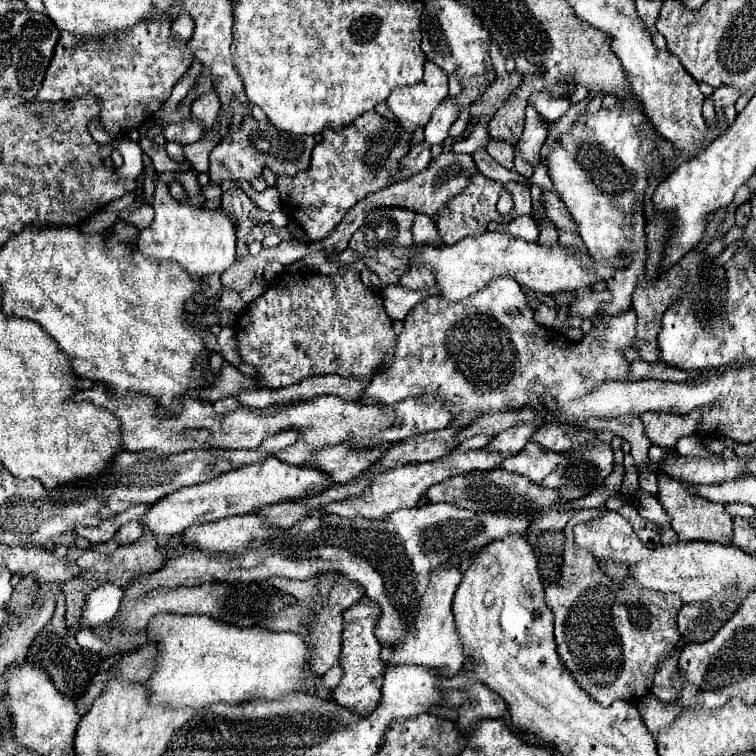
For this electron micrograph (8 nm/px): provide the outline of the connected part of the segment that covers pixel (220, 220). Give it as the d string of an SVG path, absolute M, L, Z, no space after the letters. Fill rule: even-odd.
M164 182L156 184L152 208L154 222L138 234L138 248L150 260L176 260L192 276L222 274L236 262L236 224L224 210L178 202L168 194Z

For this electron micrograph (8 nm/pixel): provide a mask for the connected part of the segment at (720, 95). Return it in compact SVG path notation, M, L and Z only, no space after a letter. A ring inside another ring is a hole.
M720 86L718 90L714 90L714 94L712 94L710 98L714 100L716 106L724 108L724 106L732 104L738 96L740 96L740 90L736 90L736 88L732 88L732 86Z

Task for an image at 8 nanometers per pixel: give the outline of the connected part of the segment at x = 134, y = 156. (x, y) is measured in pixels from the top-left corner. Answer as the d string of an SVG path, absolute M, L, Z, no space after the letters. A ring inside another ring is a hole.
M128 139L119 140L118 152L124 156L124 164L122 164L122 168L118 168L116 172L118 172L122 178L138 178L144 165L142 150L141 148L137 148L137 142Z

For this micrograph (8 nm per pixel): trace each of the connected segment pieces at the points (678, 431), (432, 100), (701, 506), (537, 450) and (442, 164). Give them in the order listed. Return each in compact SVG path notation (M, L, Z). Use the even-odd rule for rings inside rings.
M664 412L640 414L644 434L654 446L674 448L676 440L696 432L696 416L668 416Z
M426 62L424 80L414 86L396 86L386 104L394 112L400 126L410 132L426 126L432 110L448 96L448 76L434 64Z
M660 476L658 482L658 500L664 506L672 530L678 534L678 538L688 538L688 540L704 540L704 542L716 542L730 546L732 544L732 518L724 512L722 504L712 504L710 500L702 500L700 496L692 496L688 492L690 484L672 480L668 476Z
M528 442L526 448L522 448L518 454L512 454L504 460L504 470L518 472L538 484L556 468L556 464L560 464L560 460L562 454L544 450L536 442Z
M442 152L428 168L424 168L424 172L418 172L416 176L394 182L388 190L384 190L386 206L378 206L378 208L406 208L406 210L412 210L416 214L426 214L430 218L436 218L436 216L444 214L448 202L454 196L458 196L460 192L466 190L470 178L474 174L476 174L476 164L474 164L470 154Z

